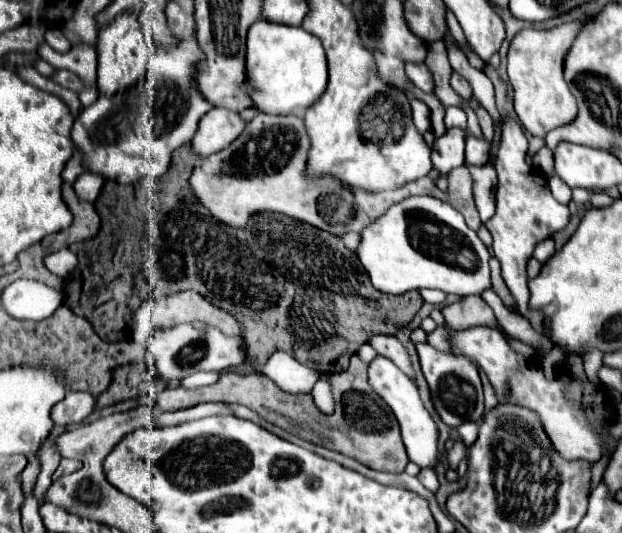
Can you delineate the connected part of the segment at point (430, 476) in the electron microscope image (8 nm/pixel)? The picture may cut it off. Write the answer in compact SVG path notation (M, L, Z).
M421 469L419 475L417 475L417 479L419 479L419 481L423 483L423 487L427 487L431 493L435 493L437 487L439 487L439 481L437 481L433 469Z

